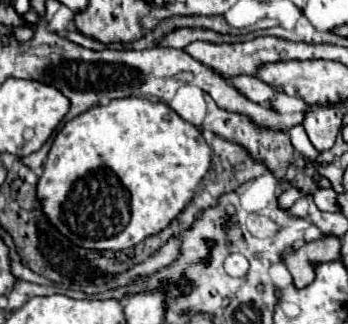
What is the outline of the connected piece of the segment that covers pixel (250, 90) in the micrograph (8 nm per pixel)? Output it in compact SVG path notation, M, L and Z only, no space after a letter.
M236 76L236 78L228 78L228 82L234 88L238 88L244 96L248 96L252 102L268 106L268 98L270 98L272 90L260 78L254 78L254 76Z

